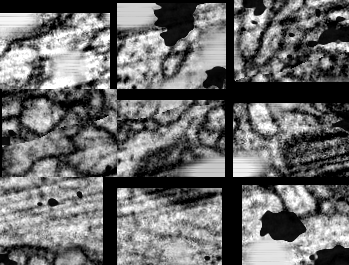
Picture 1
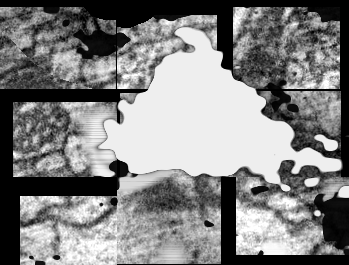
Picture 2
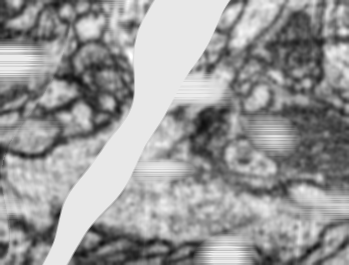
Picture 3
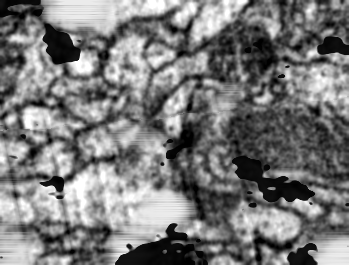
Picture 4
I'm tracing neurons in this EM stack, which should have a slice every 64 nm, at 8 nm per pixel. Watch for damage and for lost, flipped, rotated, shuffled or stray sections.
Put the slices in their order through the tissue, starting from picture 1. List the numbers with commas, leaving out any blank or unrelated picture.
1, 2, 3, 4

